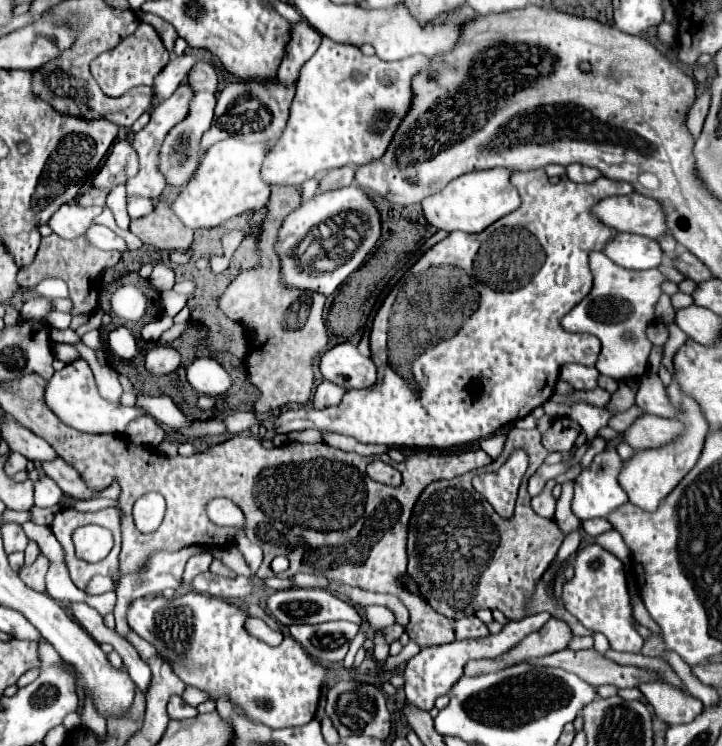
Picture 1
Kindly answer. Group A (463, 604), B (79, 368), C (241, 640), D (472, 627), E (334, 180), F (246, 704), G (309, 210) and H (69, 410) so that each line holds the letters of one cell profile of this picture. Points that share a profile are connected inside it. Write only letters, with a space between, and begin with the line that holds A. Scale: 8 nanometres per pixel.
A
B H
C F
D
E
G

